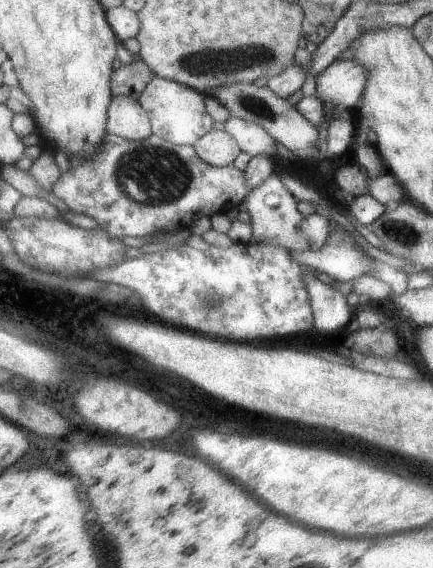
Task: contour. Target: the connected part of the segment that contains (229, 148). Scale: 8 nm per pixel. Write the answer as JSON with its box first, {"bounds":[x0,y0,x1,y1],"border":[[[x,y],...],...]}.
{"bounds":[195,130,244,167],"border":[[[212,130],[200,142],[195,143],[200,157],[218,167],[235,164],[244,152],[238,139],[227,130]]]}

